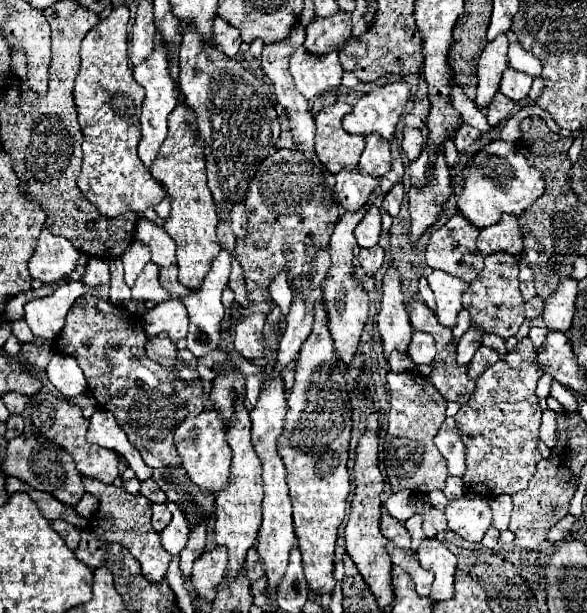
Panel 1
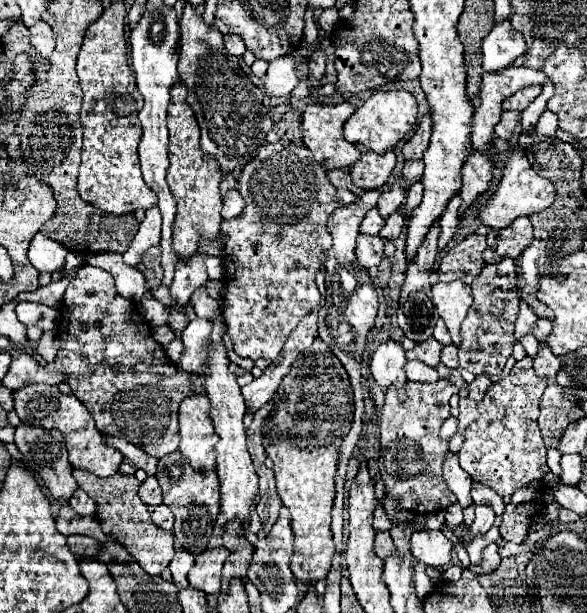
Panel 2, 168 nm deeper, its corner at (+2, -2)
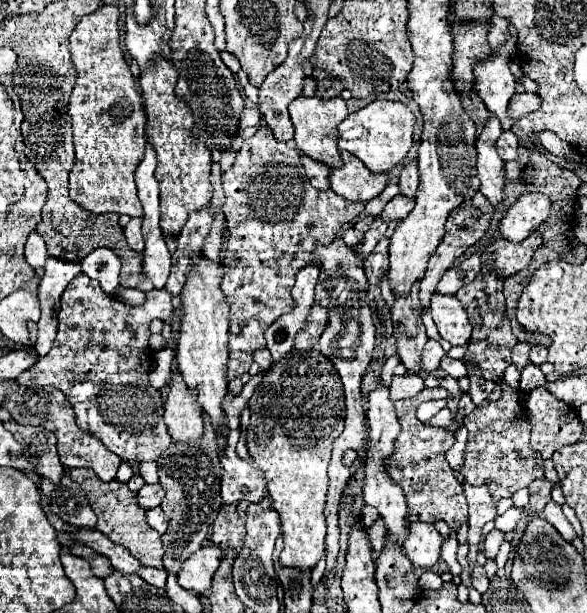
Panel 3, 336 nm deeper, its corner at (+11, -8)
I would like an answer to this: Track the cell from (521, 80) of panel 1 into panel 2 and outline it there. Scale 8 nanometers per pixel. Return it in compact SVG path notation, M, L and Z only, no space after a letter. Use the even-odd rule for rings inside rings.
M528 86L524 90L518 90L514 96L510 96L510 100L506 100L502 104L502 110L518 110L522 112L536 96L540 96L542 86Z

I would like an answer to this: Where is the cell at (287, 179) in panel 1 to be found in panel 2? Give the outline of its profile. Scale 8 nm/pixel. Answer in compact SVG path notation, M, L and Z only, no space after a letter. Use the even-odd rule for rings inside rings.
M292 142L264 144L256 158L242 168L238 190L246 200L246 206L238 218L224 220L220 228L226 234L226 294L222 296L222 316L228 324L232 348L238 356L276 360L290 330L320 302L314 278L332 240L326 230L326 220L336 208L358 202L358 196L348 188L334 188L330 180L326 180L326 170L314 160L310 150Z

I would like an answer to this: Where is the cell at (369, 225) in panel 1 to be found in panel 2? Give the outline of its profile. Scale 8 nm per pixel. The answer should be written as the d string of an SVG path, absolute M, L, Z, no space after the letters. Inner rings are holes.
M372 208L372 210L368 212L368 216L362 220L360 232L366 232L366 234L370 234L370 236L378 236L378 232L382 230L382 226L384 226L384 218L378 214L376 208Z

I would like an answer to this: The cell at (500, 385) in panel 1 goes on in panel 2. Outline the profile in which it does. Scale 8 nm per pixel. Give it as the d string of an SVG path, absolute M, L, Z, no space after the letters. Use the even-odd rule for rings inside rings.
M526 356L514 364L510 376L492 384L482 402L468 398L460 400L458 432L464 434L464 448L460 450L460 466L472 480L490 486L500 496L512 496L532 480L542 480L550 468L546 464L546 446L538 432L538 404L546 384L538 380L532 358Z

